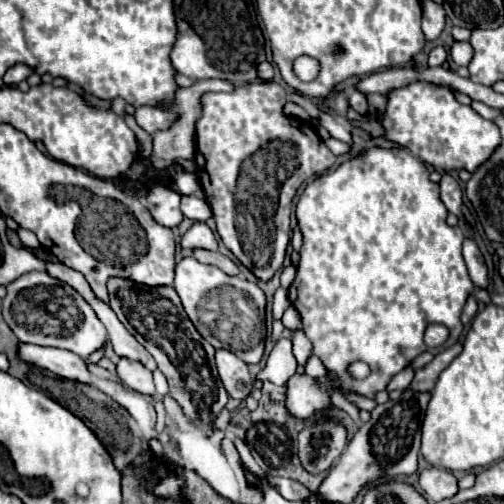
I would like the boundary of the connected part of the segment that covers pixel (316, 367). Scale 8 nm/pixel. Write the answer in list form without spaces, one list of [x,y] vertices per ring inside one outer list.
[[[309,356],[305,364],[305,372],[313,378],[319,378],[319,376],[325,376],[325,366],[321,366],[321,360],[317,356]]]

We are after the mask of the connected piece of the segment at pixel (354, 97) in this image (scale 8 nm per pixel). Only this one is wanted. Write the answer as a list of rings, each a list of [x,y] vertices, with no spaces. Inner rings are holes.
[[[355,90],[355,92],[351,94],[349,104],[351,104],[351,108],[357,110],[359,114],[365,114],[365,110],[367,110],[367,98],[365,98],[365,94],[359,92],[359,90]]]

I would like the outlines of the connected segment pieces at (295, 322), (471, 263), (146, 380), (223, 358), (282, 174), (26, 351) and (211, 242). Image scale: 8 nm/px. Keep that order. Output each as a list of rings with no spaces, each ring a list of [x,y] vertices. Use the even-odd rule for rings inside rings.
[[[289,306],[289,308],[285,310],[281,322],[283,322],[283,326],[289,328],[289,330],[297,330],[297,328],[301,328],[301,318],[299,318],[297,310],[293,310],[293,306]]]
[[[465,240],[463,244],[463,256],[465,256],[465,264],[469,268],[469,276],[473,280],[473,284],[477,288],[487,288],[489,284],[489,278],[487,278],[487,266],[485,266],[485,260],[477,248],[477,244],[473,240]]]
[[[121,358],[121,362],[117,364],[117,376],[135,392],[141,394],[155,394],[155,386],[153,386],[153,378],[151,372],[135,360],[127,360]]]
[[[217,350],[215,360],[217,360],[221,382],[223,382],[225,390],[229,392],[229,396],[233,396],[237,400],[247,398],[253,388],[253,378],[247,370],[247,364],[229,350]]]
[[[255,82],[255,84],[237,86],[229,94],[207,92],[201,98],[201,116],[195,122],[197,178],[213,210],[217,232],[223,244],[235,254],[235,258],[263,282],[271,280],[275,272],[283,268],[285,250],[289,246],[289,232],[291,232],[289,228],[291,202],[297,188],[305,180],[323,174],[335,164],[335,154],[315,134],[311,122],[303,122],[299,118],[283,114],[285,98],[287,98],[285,90],[275,82]],[[261,158],[271,158],[273,162],[269,162],[269,166],[261,170]]]
[[[21,344],[19,354],[21,354],[21,358],[25,358],[25,362],[33,362],[41,368],[47,368],[49,372],[53,372],[61,378],[93,386],[93,374],[87,370],[85,360],[69,350]]]
[[[195,222],[187,234],[181,238],[183,248],[205,248],[205,250],[217,250],[217,238],[211,232],[211,228],[205,222]]]

